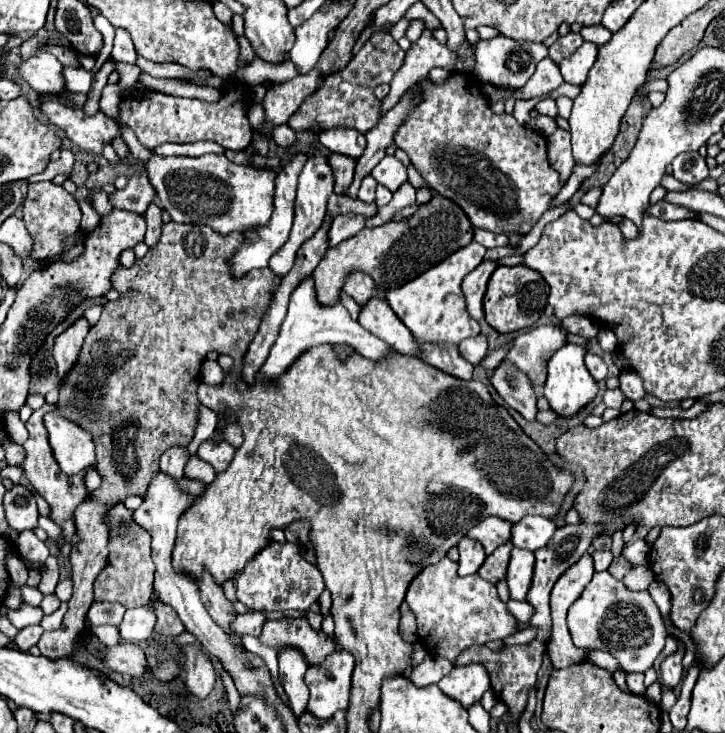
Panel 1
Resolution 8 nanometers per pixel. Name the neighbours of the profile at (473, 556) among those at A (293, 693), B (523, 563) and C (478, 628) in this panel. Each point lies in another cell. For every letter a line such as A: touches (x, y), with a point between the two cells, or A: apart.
A: apart
B: apart
C: touches (461, 575)

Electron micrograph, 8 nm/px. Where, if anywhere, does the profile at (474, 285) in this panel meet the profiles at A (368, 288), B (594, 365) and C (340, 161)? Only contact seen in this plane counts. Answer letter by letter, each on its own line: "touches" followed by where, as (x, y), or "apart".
A: apart
B: apart
C: apart

